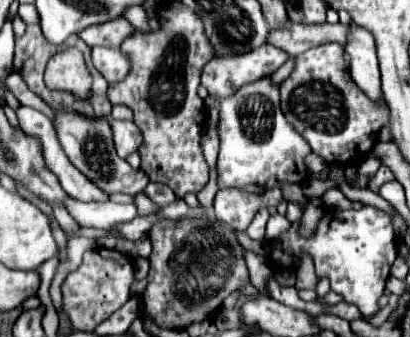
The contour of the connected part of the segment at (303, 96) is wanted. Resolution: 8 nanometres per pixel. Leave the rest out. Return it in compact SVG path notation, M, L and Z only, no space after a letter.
M338 42L322 44L296 56L292 74L282 82L280 100L286 120L294 124L310 148L328 164L360 162L376 144L380 128L390 122L390 110L384 98L368 98L350 78L344 48Z

